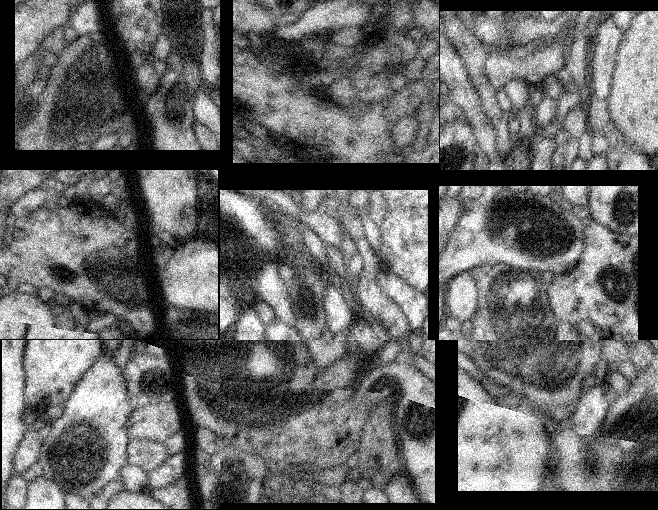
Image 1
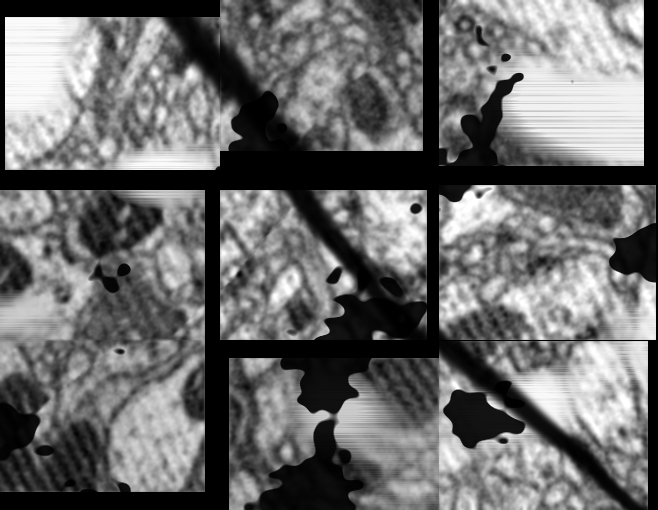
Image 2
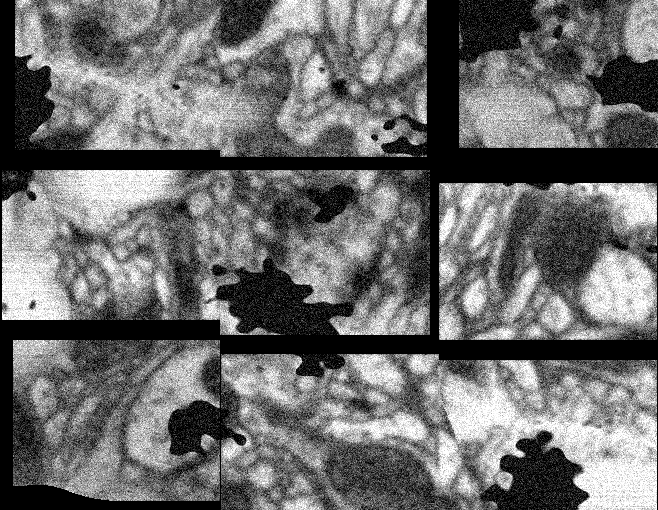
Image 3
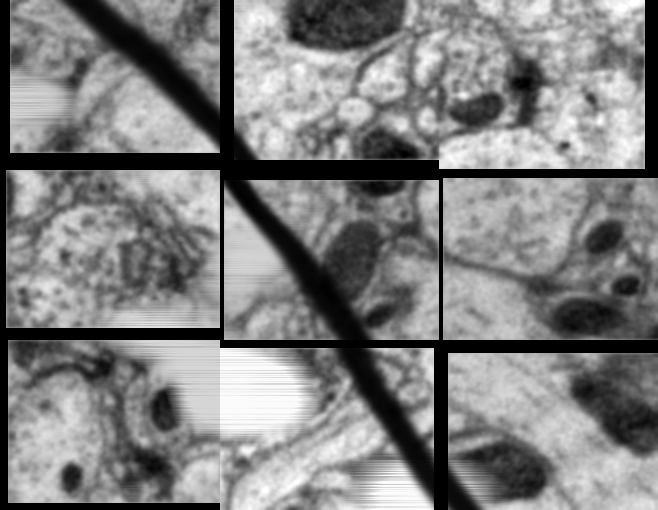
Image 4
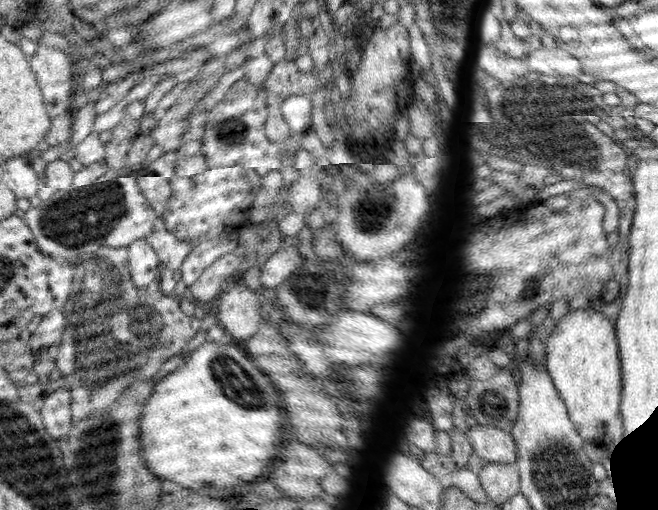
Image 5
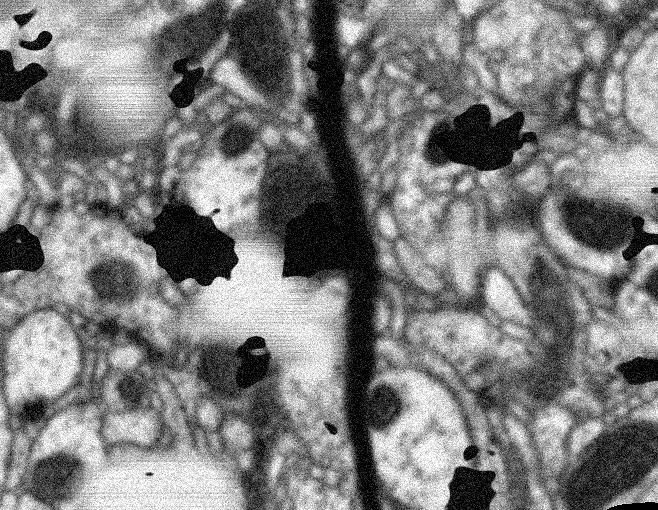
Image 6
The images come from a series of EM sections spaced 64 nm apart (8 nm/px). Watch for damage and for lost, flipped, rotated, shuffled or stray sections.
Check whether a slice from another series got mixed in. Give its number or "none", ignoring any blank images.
4

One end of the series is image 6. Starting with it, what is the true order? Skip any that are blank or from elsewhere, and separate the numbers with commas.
6, 3, 1, 5, 2

